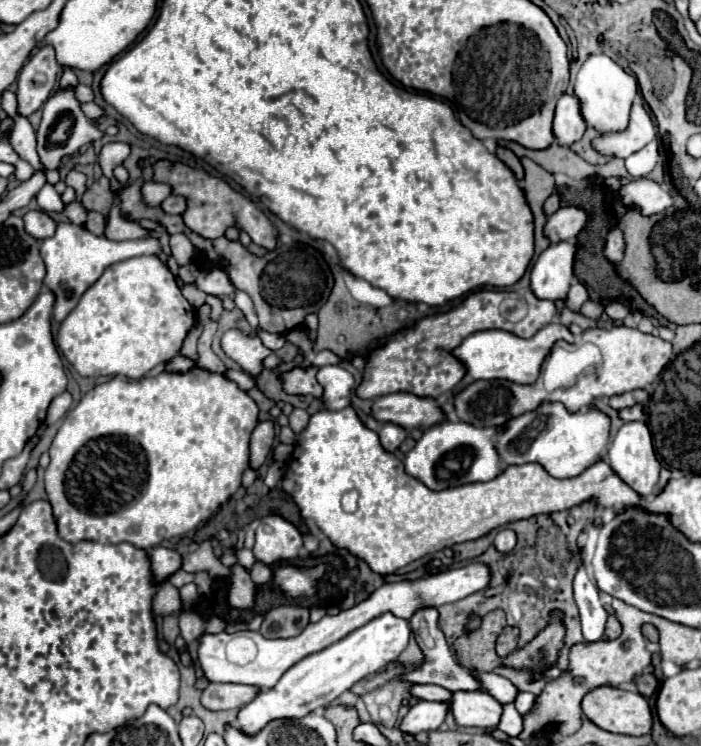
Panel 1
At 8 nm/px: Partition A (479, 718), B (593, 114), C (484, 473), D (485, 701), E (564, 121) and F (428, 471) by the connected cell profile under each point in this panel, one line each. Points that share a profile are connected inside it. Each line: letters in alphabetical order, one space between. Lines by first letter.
A D
B
C F
E

